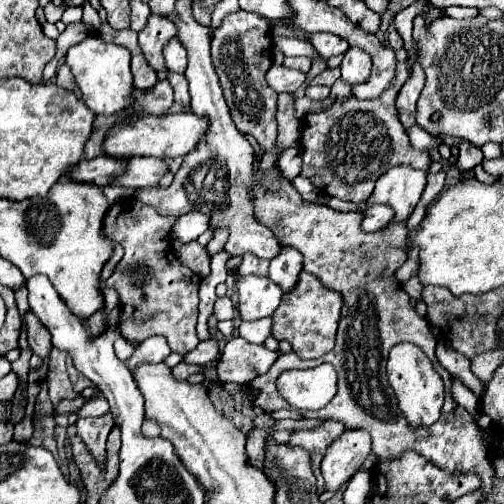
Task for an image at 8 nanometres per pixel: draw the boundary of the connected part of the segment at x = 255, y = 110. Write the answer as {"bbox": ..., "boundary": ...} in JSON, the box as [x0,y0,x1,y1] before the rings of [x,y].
{"bbox":[212,11,278,153],"boundary":[[[238,11],[228,15],[212,37],[212,61],[220,77],[220,87],[224,91],[230,115],[240,133],[250,133],[256,137],[264,153],[276,149],[278,123],[276,123],[276,103],[278,95],[268,87],[264,75],[272,65],[272,37],[270,25],[264,17],[256,13]]]}

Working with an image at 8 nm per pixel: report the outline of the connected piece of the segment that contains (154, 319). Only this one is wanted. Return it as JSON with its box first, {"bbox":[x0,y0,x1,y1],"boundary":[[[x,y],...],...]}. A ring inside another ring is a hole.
{"bbox":[104,199,200,355],"boundary":[[[138,199],[112,205],[104,219],[106,235],[120,237],[124,257],[114,267],[106,285],[120,297],[122,313],[118,329],[124,339],[140,343],[150,335],[164,335],[170,341],[170,349],[184,355],[200,343],[196,335],[200,277],[182,265],[174,255],[168,237],[172,223],[172,217],[156,213],[154,207],[144,205]],[[148,315],[150,319],[144,321]]]}

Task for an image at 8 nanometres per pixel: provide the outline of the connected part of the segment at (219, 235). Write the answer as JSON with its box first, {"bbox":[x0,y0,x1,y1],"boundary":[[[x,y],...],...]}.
{"bbox":[206,229,228,257],"boundary":[[[218,229],[218,231],[214,231],[214,237],[212,237],[212,241],[206,245],[206,251],[208,251],[208,255],[210,255],[210,257],[214,257],[216,253],[224,251],[226,239],[228,239],[228,231],[224,231],[224,229]]]}

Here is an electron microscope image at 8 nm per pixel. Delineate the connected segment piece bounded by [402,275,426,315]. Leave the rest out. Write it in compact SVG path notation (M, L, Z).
M417 275L411 277L406 283L402 285L402 288L408 295L416 301L415 310L420 313L420 315L426 315L426 309L424 309L424 302L422 299L423 285Z

